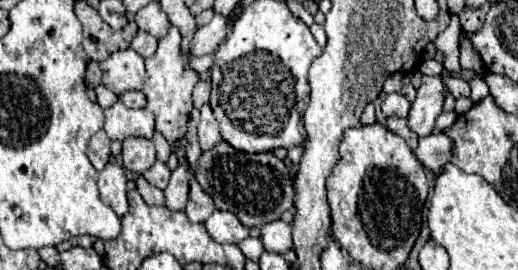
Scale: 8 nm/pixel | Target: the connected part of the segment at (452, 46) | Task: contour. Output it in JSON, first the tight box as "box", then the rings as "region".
{"box":[434,16,460,72],"region":[[[452,16],[450,26],[440,32],[434,40],[434,46],[444,54],[444,68],[448,72],[458,72],[460,70],[460,62],[458,62],[458,36],[460,36],[460,20],[458,16]]]}

